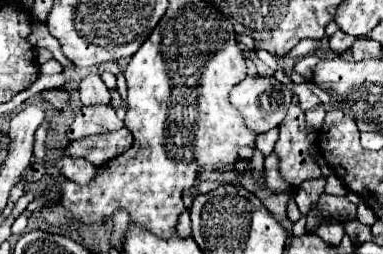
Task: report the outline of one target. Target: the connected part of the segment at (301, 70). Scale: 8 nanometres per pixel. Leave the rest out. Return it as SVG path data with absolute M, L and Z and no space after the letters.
M304 56L302 60L298 60L298 62L296 62L294 70L296 70L302 78L310 80L310 78L314 76L314 70L312 70L312 68L316 68L316 64L318 64L318 62L322 62L322 58L318 58L318 56Z

